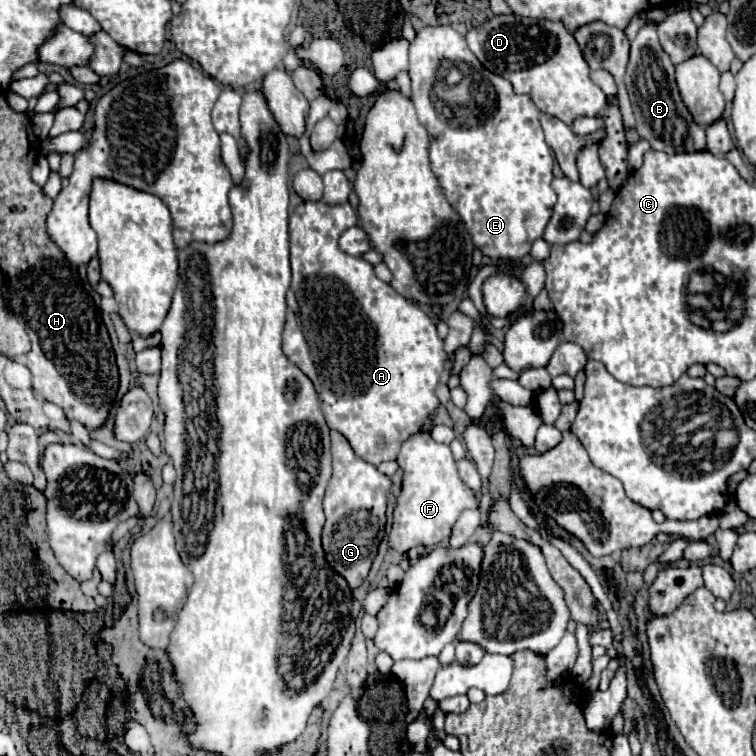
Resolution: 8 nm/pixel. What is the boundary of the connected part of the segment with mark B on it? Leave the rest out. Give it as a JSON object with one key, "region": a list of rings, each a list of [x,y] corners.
{"region":[[[654,24],[642,26],[636,40],[632,42],[626,86],[630,92],[634,116],[636,116],[636,130],[640,138],[652,144],[652,150],[662,150],[666,154],[706,150],[704,128],[692,120],[688,108],[680,98],[676,80],[674,80],[674,66],[658,42]]]}

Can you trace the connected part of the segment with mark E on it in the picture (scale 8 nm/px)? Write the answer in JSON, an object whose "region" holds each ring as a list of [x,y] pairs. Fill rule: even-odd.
{"region":[[[424,26],[416,34],[416,40],[410,44],[410,78],[412,102],[422,126],[430,134],[430,168],[438,178],[444,198],[468,230],[474,246],[494,262],[516,262],[530,254],[532,242],[542,238],[556,204],[556,192],[550,186],[554,178],[554,158],[544,142],[540,110],[536,104],[528,94],[516,94],[506,78],[488,72],[472,54],[464,36],[450,26]],[[458,64],[460,82],[454,84],[448,78],[452,78],[452,68],[458,68]]]}

